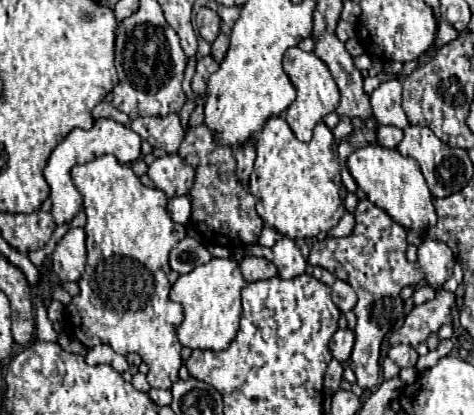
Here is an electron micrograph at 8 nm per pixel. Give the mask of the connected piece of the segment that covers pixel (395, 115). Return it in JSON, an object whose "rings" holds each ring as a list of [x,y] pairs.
{"rings":[[[399,78],[385,80],[371,94],[371,106],[377,124],[389,124],[401,130],[409,126],[409,120],[401,108],[401,82],[403,80]]]}

